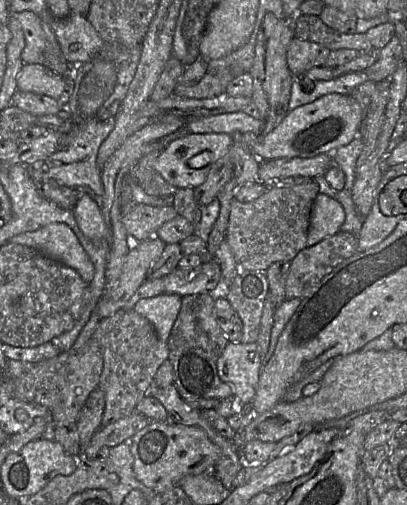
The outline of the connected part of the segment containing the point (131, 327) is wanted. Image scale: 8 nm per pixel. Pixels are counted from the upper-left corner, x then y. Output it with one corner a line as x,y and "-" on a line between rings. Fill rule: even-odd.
134,310
127,311
103,338
103,369
98,388
105,394
101,427
137,411
137,404
148,393
158,368
168,360
167,342
159,339
153,324

